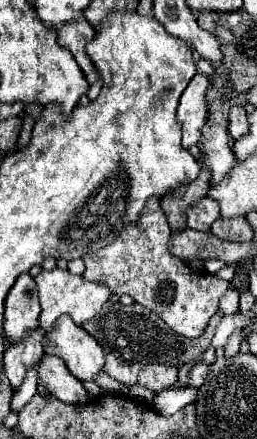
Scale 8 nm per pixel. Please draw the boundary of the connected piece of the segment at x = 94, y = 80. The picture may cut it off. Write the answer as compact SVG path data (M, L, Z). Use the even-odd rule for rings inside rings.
M84 17L74 19L74 23L66 23L66 27L58 27L58 43L72 51L74 59L78 61L80 69L84 71L84 75L90 83L90 89L86 93L90 101L94 101L98 97L100 89L102 89L102 81L98 77L98 71L96 71L94 63L90 61L90 57L84 51L86 41L92 39L92 37L94 37L94 27Z

